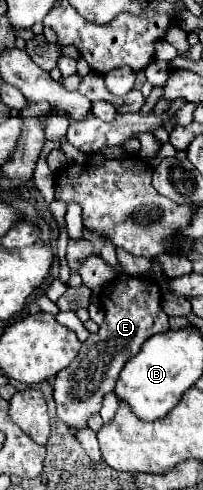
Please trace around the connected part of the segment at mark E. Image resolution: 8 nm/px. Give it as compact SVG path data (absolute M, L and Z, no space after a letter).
M121 275L101 295L105 309L105 321L95 335L83 343L75 361L55 377L53 397L57 403L57 415L73 429L87 427L87 417L97 413L103 403L103 395L115 387L115 381L125 363L135 357L145 339L169 329L169 319L161 309L161 289L149 277Z

